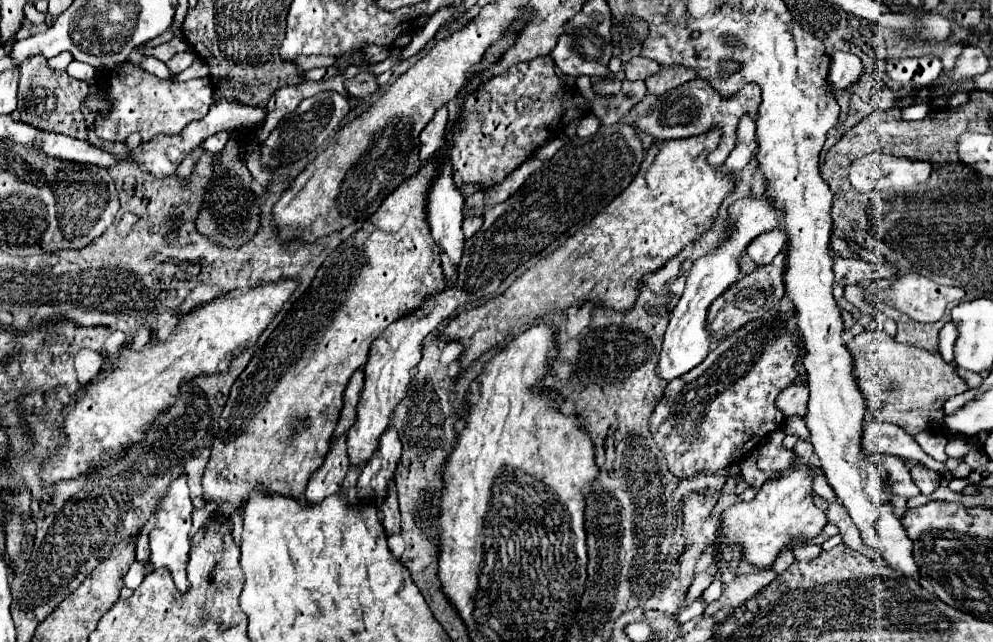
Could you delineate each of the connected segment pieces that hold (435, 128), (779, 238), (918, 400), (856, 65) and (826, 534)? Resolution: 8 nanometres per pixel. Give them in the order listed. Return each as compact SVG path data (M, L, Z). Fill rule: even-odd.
M441 106L435 116L431 118L431 122L423 128L421 132L421 152L419 152L419 158L421 162L425 164L437 150L441 150L445 146L445 136L443 136L443 130L445 130L445 124L447 124L447 106Z
M773 230L755 238L755 242L747 246L747 254L757 266L765 266L773 262L773 258L783 250L783 246L785 246L785 234L781 230Z
M867 328L861 334L855 334L845 346L853 356L853 376L857 388L863 392L873 418L897 424L911 436L933 428L931 422L939 422L943 418L943 402L949 396L967 390L967 384L955 374L953 362L947 364L941 354L931 354L929 350L911 344L899 344L881 328ZM927 410L941 412L927 416Z
M833 52L831 64L829 64L829 76L827 76L831 96L837 96L845 88L853 86L859 80L861 72L863 72L861 60L855 54L851 54L851 52Z
M827 522L819 536L817 538L813 538L813 540L809 540L809 542L805 542L805 544L823 544L827 538L831 538L831 536L835 536L835 534L839 534L839 528L833 524L833 522Z

